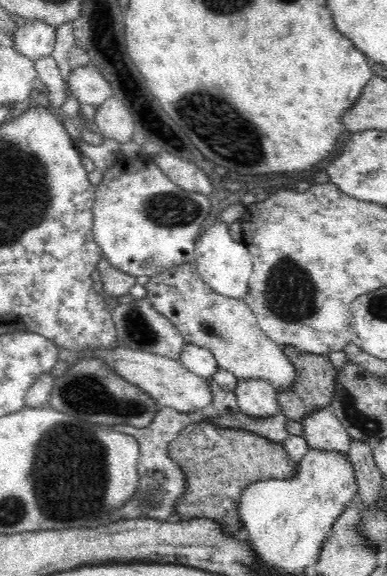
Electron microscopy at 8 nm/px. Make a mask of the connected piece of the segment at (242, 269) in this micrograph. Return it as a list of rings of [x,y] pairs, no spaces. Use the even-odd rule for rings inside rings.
[[[224,221],[214,222],[200,235],[195,244],[195,261],[204,283],[214,292],[243,299],[248,290],[248,280],[252,276],[253,262],[245,243],[232,239],[230,228]]]

